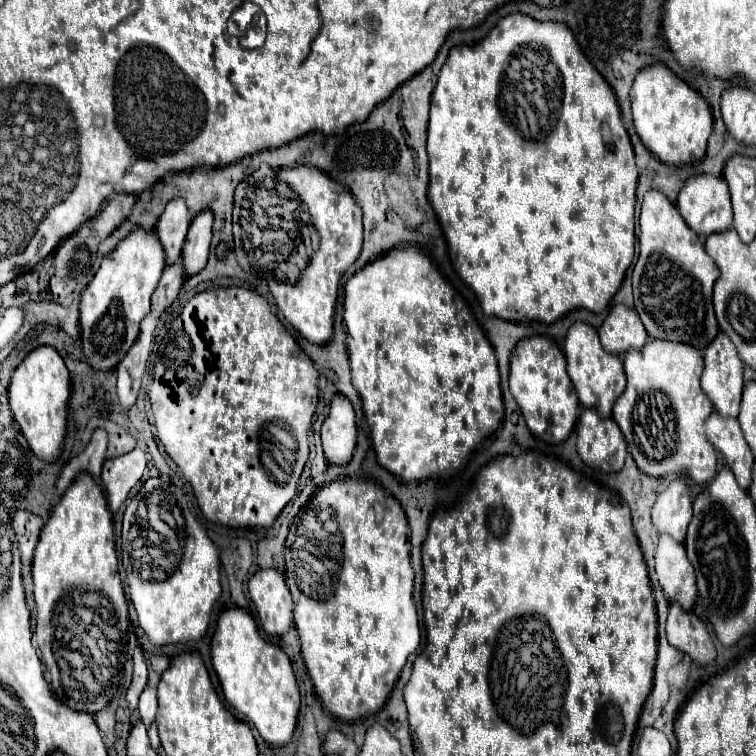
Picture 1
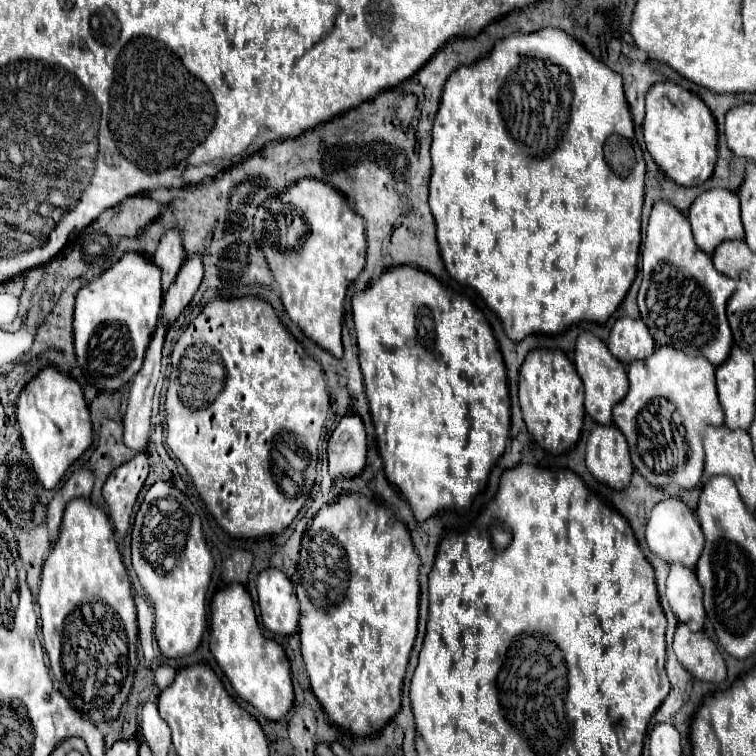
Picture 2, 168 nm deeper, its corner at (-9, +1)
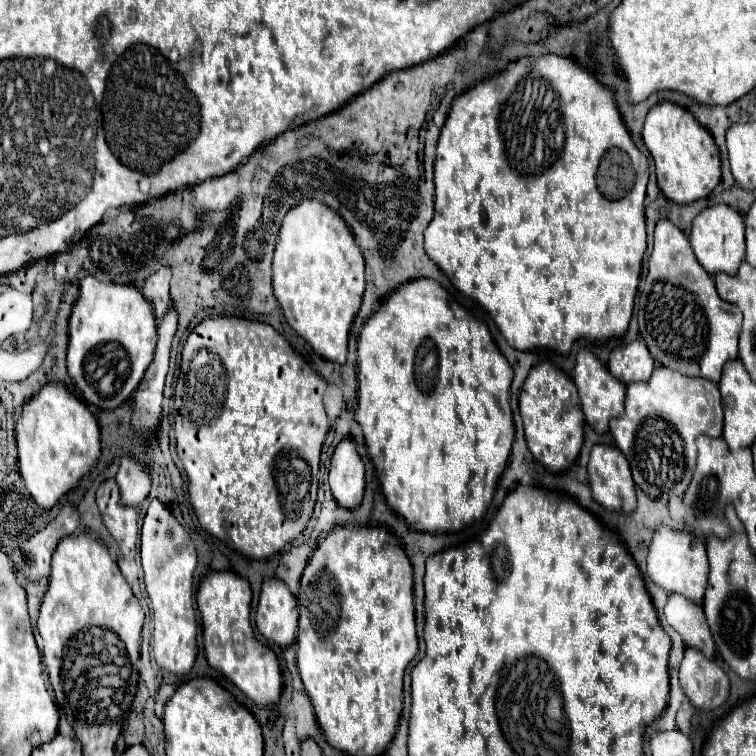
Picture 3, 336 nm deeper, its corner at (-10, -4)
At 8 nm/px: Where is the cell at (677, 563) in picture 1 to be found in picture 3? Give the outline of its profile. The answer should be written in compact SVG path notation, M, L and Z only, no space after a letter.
M671 594L665 606L665 618L681 634L689 648L697 648L707 658L715 656L715 642L705 620L705 612L699 604L693 604L685 596Z

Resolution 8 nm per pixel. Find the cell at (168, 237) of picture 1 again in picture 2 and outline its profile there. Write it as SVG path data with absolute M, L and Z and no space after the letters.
M178 227L174 231L168 231L152 257L152 261L162 269L162 289L166 291L174 277L178 275L182 261L184 261L184 247L182 247L182 235L178 235Z

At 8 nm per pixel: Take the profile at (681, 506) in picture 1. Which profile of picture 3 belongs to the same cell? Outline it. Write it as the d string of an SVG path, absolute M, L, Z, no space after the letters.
M661 526L653 542L649 546L649 556L647 556L647 572L649 578L667 590L669 594L681 594L689 598L695 604L703 602L705 590L707 590L707 574L709 574L709 562L707 562L707 552L705 544L701 540L695 540L691 534L685 532L675 532L665 526Z

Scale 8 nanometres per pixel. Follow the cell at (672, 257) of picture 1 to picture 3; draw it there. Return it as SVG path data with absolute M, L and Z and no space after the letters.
M669 220L657 222L637 314L639 332L651 356L679 374L719 382L723 364L737 358L741 310L717 296L713 278L693 256L687 236Z

